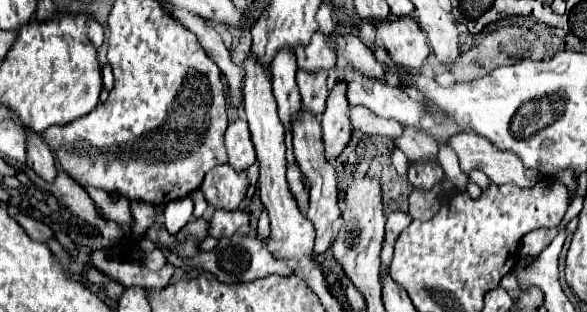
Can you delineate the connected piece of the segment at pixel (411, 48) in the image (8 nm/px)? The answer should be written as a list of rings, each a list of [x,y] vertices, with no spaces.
[[[391,17],[377,21],[375,45],[385,49],[395,65],[419,69],[429,55],[427,37],[413,17]]]

